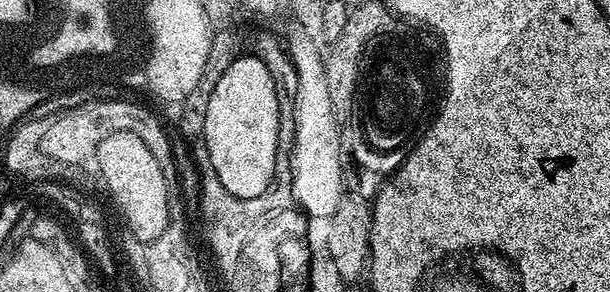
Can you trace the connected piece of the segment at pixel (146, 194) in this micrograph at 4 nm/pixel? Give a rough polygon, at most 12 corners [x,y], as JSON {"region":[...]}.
{"region":[[101,135],[103,187],[122,198],[135,234],[169,224],[166,183],[146,142]]}

